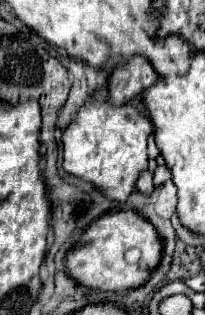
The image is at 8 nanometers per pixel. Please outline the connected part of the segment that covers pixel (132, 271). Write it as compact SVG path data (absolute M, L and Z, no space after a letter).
M116 211L96 219L66 255L66 271L80 285L100 291L122 291L144 285L160 265L162 243L152 223L136 211Z

